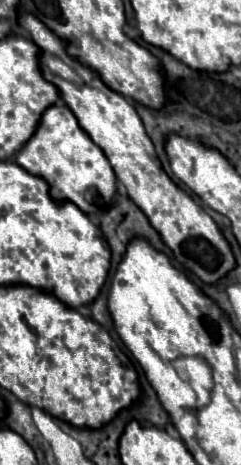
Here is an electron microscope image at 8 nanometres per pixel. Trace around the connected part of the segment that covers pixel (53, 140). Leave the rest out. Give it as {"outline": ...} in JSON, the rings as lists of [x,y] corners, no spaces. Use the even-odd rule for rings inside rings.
{"outline":[[[52,104],[44,110],[36,132],[16,152],[16,162],[30,174],[44,178],[54,200],[68,200],[86,214],[104,212],[116,196],[116,176],[110,162],[78,126],[76,116],[66,104]]]}

